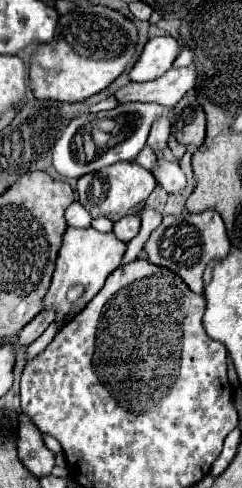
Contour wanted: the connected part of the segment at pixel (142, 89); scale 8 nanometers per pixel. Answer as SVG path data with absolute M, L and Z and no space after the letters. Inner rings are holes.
M185 66L179 70L171 68L157 80L141 82L141 84L131 82L119 88L117 92L113 92L113 98L119 104L155 102L165 108L173 108L181 100L181 96L185 96L185 92L195 86L195 80L197 80L197 70L193 66Z

